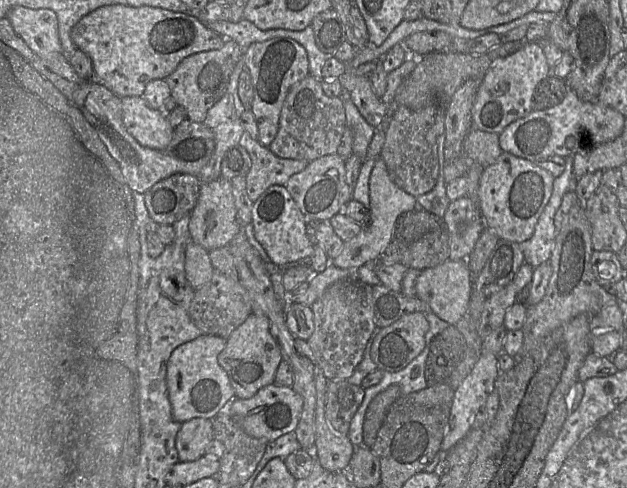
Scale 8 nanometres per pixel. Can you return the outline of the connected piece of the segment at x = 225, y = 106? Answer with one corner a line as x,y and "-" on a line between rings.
242,55
231,74
226,92
208,110
203,122
214,133
215,150
208,164
197,176
201,183
207,183
221,177
222,160
226,152
238,145
242,135
246,132
241,123
241,115
245,108
238,94
239,77
243,70

